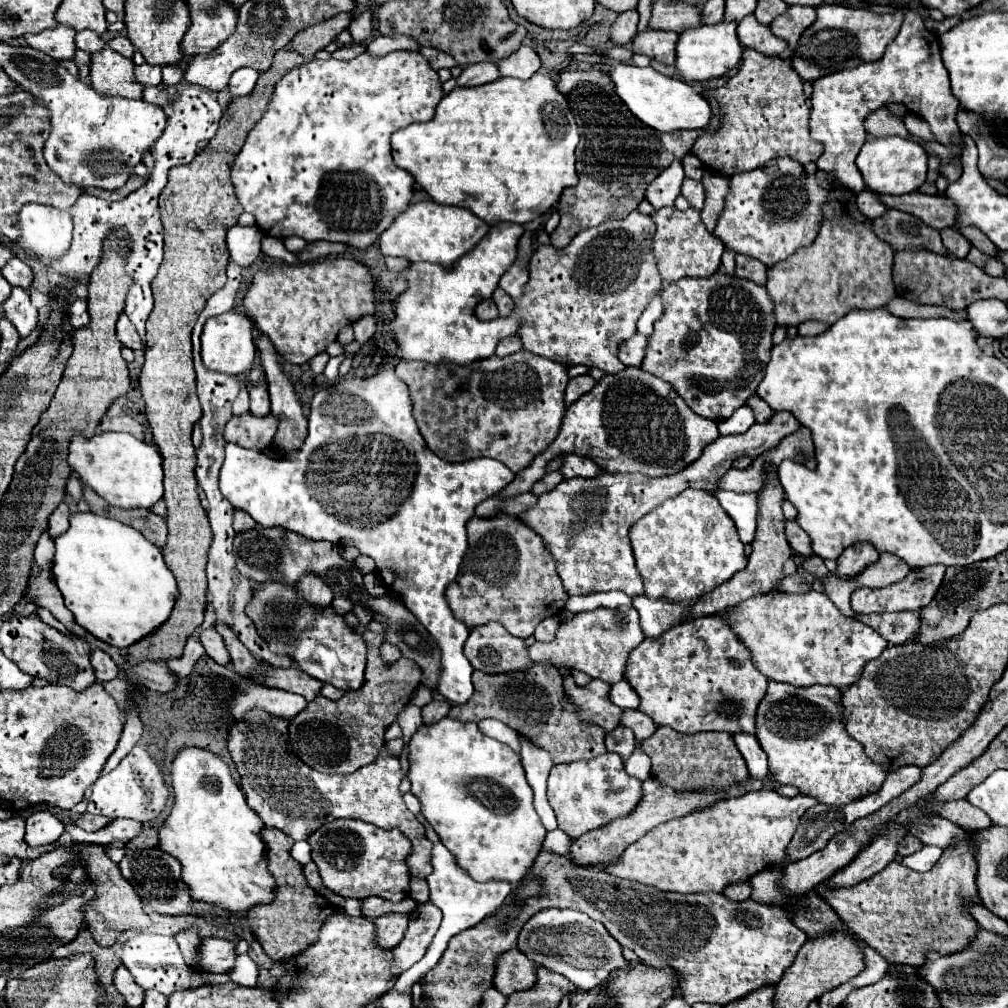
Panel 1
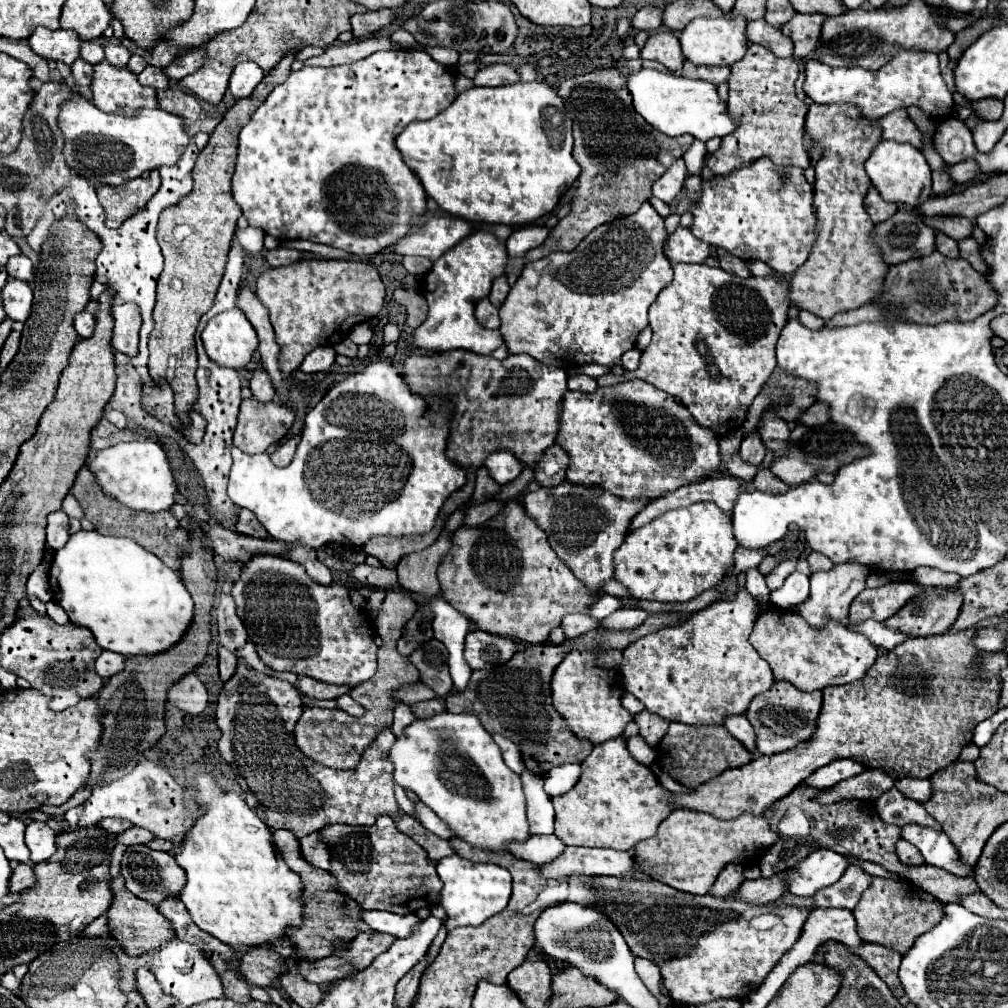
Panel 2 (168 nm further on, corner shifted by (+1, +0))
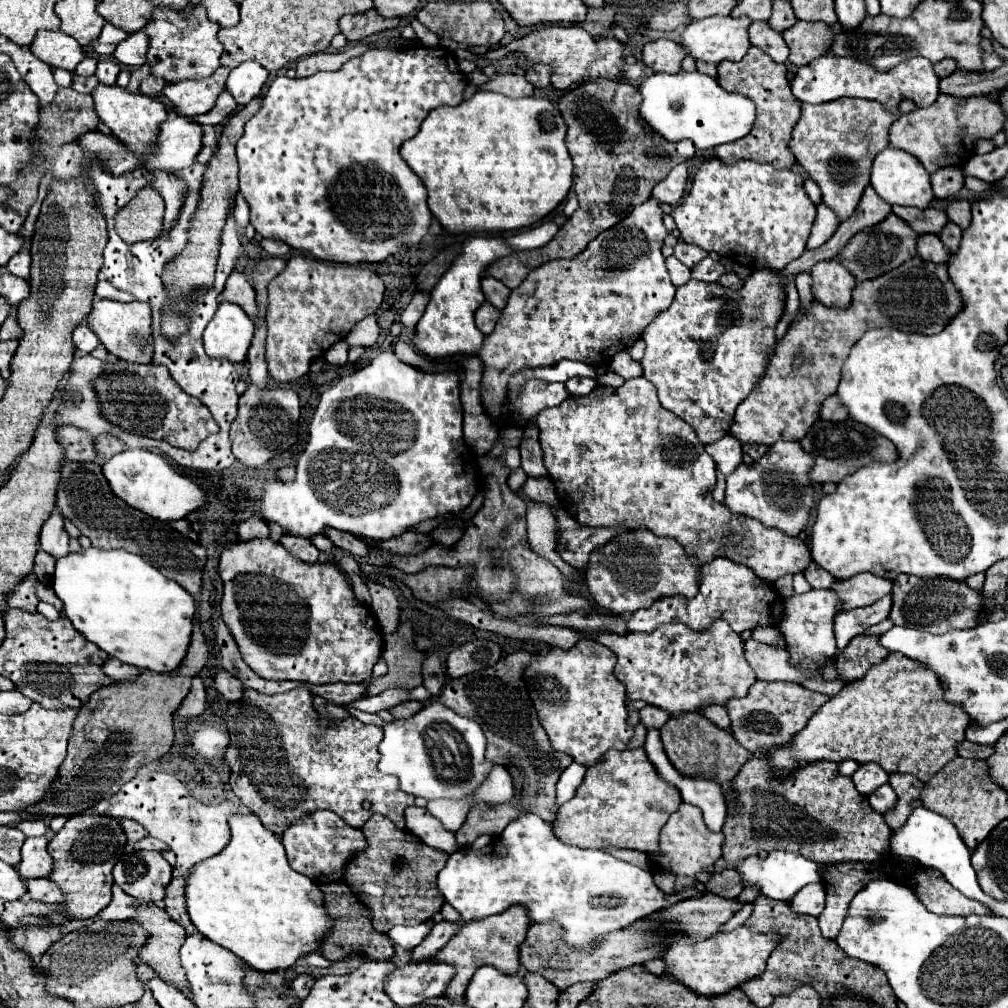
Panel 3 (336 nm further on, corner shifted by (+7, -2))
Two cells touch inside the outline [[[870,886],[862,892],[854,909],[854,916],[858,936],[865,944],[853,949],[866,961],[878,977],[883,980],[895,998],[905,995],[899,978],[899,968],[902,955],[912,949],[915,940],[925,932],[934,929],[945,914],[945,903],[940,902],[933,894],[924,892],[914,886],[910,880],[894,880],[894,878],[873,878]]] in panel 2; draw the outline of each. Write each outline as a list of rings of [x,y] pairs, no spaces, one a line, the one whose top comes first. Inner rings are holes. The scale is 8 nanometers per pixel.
[[[873,878],[870,886],[862,892],[854,909],[858,936],[864,943],[880,944],[883,948],[906,955],[912,949],[915,940],[925,932],[934,929],[945,914],[945,903],[933,894],[914,886],[910,880],[894,878]]]
[[[865,943],[858,949],[853,949],[853,954],[858,954],[866,961],[878,977],[883,980],[895,998],[901,998],[905,995],[899,978],[899,968],[901,964],[901,954],[894,950],[883,948],[880,944]]]

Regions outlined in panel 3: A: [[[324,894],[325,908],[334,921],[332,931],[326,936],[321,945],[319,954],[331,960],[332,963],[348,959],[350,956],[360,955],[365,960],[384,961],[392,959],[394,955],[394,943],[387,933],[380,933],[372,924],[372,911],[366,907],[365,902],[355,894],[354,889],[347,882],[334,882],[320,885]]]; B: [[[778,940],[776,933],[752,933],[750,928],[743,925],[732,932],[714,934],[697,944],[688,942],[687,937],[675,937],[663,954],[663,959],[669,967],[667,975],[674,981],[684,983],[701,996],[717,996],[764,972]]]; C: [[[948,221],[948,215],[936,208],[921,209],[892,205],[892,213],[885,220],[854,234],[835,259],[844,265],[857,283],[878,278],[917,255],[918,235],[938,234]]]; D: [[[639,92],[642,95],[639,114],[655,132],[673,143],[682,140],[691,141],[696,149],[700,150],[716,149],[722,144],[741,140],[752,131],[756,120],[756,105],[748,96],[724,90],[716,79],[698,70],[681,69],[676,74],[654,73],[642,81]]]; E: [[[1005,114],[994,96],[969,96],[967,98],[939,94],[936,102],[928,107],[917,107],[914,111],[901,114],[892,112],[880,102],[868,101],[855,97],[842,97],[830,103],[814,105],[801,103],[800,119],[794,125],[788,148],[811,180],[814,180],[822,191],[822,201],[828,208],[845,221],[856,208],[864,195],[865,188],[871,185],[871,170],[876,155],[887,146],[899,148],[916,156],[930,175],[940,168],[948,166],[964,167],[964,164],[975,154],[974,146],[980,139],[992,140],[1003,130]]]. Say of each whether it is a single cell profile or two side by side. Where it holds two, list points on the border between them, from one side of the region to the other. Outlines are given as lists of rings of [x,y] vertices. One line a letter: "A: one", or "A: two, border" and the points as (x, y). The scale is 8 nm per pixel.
A: one
B: one
C: two, border (892, 213), (898, 215), (918, 234)
D: one
E: two, border (901, 114), (889, 127), (889, 145)

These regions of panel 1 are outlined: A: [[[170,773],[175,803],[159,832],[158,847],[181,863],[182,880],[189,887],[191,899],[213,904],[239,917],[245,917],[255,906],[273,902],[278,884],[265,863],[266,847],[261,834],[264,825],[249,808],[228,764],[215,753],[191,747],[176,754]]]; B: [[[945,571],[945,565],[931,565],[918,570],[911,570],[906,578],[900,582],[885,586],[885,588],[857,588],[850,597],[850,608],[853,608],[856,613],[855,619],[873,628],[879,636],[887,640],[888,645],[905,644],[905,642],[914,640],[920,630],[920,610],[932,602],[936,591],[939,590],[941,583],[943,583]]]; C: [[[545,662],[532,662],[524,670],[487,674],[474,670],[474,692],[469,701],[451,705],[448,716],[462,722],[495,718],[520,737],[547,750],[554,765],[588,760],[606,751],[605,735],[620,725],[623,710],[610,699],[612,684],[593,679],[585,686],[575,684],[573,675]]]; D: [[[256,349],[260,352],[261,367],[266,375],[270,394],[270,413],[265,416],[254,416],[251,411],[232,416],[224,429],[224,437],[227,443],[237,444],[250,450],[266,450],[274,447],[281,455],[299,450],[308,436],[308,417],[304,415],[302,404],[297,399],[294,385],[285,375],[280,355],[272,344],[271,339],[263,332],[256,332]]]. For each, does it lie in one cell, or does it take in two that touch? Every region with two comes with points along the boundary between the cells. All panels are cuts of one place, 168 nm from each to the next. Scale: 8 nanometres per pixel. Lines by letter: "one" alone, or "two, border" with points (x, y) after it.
A: one
B: two, border (919, 611), (907, 609), (893, 612), (861, 612), (856, 614)
C: two, border (563, 680), (565, 697), (575, 708), (577, 716), (606, 732)
D: two, border (270, 413), (277, 419), (277, 428), (272, 439), (273, 445)

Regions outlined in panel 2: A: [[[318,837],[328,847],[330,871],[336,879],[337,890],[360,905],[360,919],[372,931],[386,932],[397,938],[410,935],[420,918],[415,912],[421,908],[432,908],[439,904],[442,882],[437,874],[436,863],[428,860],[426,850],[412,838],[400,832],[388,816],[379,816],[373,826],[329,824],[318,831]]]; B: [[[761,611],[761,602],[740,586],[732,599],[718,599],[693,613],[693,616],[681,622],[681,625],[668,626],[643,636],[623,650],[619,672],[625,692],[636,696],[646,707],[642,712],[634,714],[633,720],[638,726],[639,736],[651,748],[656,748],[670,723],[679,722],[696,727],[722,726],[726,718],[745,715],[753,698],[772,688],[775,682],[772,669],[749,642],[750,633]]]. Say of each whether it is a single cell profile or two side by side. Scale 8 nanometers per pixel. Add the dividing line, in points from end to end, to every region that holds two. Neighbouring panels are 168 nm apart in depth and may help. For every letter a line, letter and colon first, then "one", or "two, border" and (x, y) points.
A: two, border (361, 908), (387, 910), (398, 914), (414, 913)
B: two, border (645, 710), (647, 709), (671, 722)

